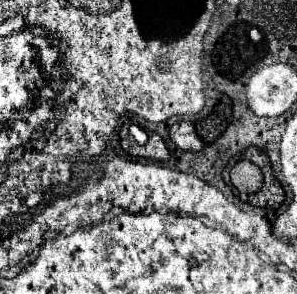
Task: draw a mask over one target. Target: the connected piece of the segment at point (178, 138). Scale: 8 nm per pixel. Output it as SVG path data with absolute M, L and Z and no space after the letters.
M178 122L170 128L170 138L172 142L182 148L182 150L202 150L204 142L198 138L194 126L190 122Z

